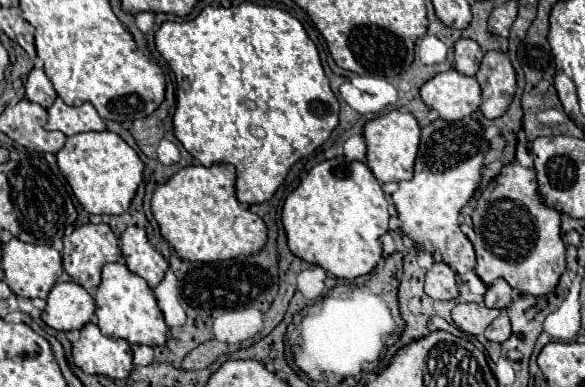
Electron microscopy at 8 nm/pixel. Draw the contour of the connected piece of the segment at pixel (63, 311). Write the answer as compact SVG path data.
M60 281L48 295L48 305L42 311L42 321L56 331L82 329L94 319L94 297L72 281Z

